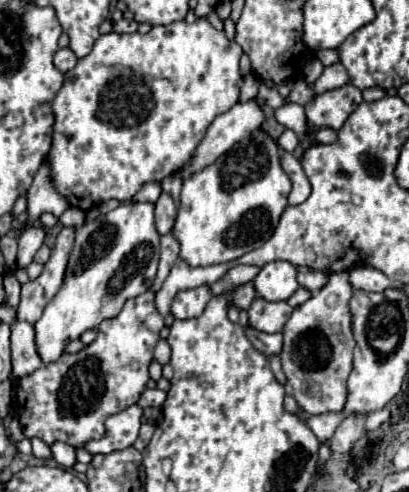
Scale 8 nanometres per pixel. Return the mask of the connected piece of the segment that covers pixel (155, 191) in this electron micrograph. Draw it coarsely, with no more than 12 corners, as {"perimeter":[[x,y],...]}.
{"perimeter":[[144,184],[132,202],[156,202],[160,184]]}

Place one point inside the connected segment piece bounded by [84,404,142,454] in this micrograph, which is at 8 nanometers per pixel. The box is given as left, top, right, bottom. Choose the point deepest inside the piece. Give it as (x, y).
(121, 429)

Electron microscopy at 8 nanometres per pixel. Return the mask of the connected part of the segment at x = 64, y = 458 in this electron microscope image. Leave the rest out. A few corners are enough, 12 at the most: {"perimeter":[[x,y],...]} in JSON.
{"perimeter":[[62,442],[50,444],[58,464],[72,468],[76,462],[74,448]]}

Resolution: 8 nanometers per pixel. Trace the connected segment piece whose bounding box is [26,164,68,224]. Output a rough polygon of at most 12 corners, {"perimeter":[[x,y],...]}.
{"perimeter":[[48,164],[28,188],[28,224],[68,208],[52,186]]}

